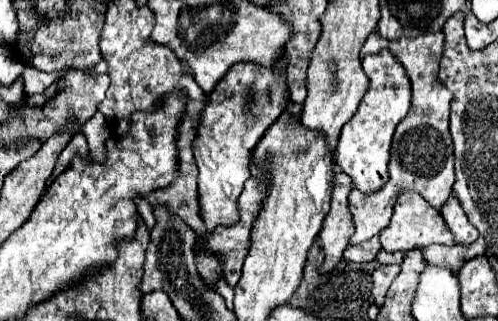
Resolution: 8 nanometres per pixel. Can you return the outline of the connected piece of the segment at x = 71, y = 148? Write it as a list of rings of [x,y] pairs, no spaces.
[[[82,133],[76,135],[76,137],[64,147],[64,151],[60,153],[60,157],[58,157],[58,161],[56,161],[56,167],[54,167],[54,171],[52,171],[52,177],[58,177],[62,171],[66,171],[66,167],[72,163],[72,159],[74,159],[76,155],[80,155],[82,159],[88,157],[88,143],[86,143],[86,137],[84,137]]]

